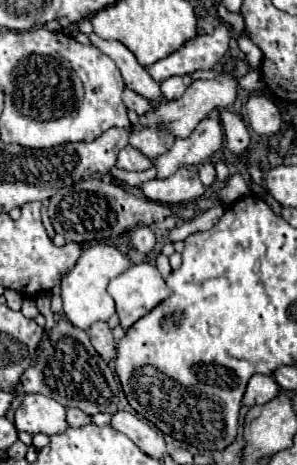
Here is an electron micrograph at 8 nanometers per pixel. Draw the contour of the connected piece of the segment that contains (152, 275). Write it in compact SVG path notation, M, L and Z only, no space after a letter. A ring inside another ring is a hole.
M140 263L114 277L108 285L108 293L116 303L120 327L128 329L140 317L150 313L150 309L154 309L160 301L164 301L170 295L170 289L156 265Z

